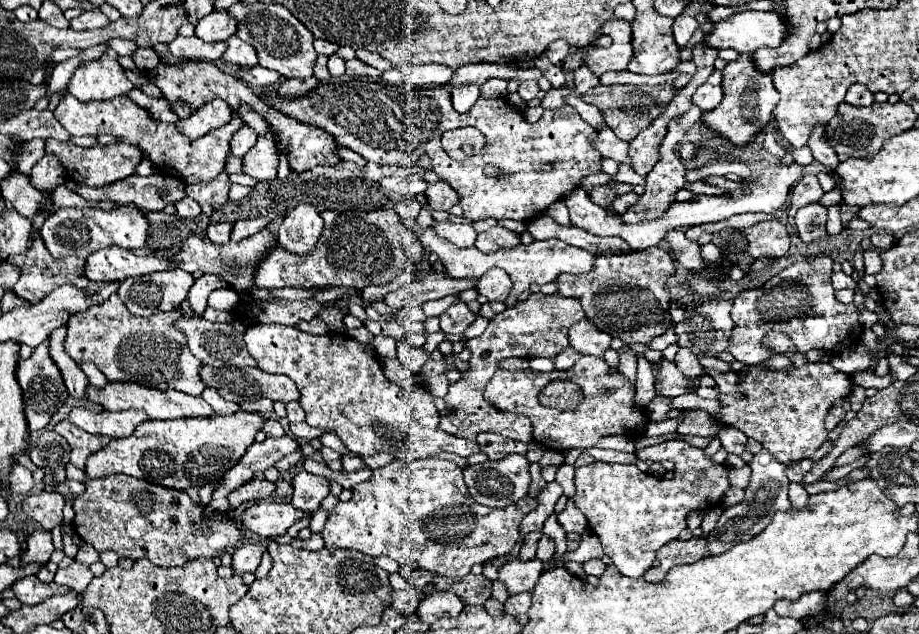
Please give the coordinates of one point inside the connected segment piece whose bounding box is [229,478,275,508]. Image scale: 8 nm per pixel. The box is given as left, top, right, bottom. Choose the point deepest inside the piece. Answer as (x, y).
(255, 489)

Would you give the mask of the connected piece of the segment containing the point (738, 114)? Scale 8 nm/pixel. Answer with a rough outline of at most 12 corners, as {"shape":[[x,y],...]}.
{"shape":[[751,54],[723,68],[723,100],[701,122],[747,146],[777,106]]}

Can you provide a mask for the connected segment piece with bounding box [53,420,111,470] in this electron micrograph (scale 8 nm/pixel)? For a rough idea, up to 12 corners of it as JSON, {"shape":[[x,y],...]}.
{"shape":[[63,420],[53,428],[71,446],[71,464],[85,468],[87,456],[109,444]]}

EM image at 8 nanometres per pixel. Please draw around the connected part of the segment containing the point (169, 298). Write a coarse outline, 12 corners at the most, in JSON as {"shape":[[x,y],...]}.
{"shape":[[153,272],[121,282],[119,298],[135,316],[173,310],[193,276]]}

